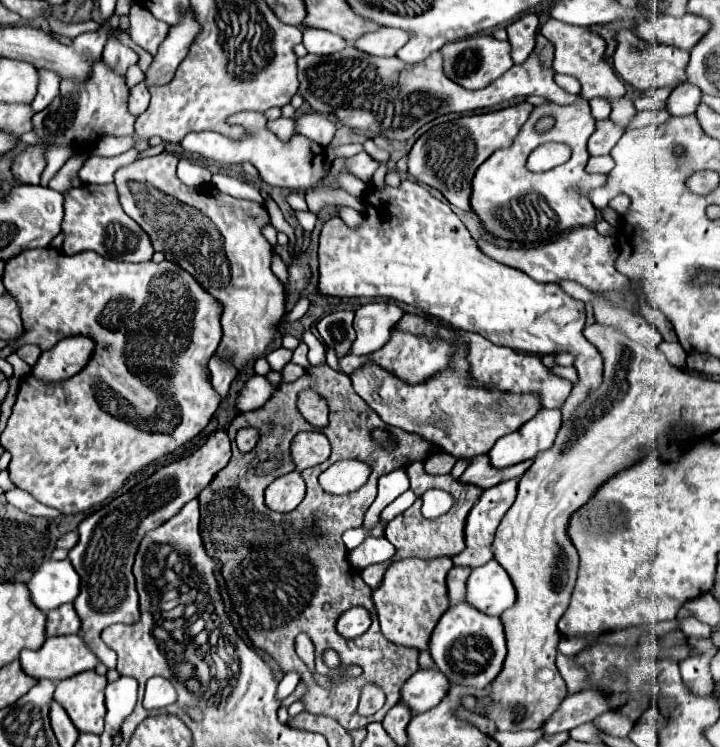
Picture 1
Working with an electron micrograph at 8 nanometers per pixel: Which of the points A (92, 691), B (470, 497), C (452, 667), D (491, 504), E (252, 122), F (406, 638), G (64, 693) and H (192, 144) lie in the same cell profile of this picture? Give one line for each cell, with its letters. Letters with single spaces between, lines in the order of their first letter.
A G
B
C
D
E H
F

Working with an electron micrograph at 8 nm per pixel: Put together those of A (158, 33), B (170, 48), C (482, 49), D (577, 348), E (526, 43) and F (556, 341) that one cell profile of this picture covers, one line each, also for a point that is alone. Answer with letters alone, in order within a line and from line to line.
A
B
C
D F
E

